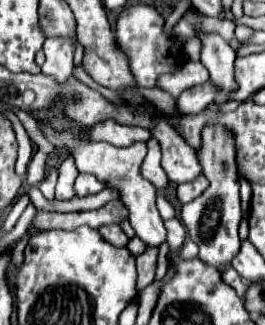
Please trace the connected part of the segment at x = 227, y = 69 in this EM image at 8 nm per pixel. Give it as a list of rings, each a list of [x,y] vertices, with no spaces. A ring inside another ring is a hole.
[[[197,34],[201,40],[201,64],[209,70],[211,80],[221,86],[215,102],[225,102],[227,92],[235,90],[235,50],[219,34]]]

